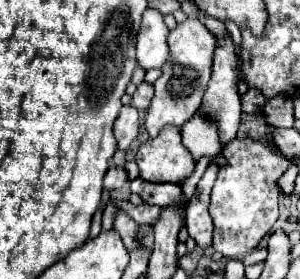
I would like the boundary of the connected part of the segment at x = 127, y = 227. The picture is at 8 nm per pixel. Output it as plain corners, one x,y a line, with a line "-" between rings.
118,211
116,221
114,221
114,229
118,229
122,241
126,241
124,245
126,245
130,251
134,251
134,249
140,247
140,243
138,243
138,239
136,239
138,225
136,225
136,223
134,223
134,221
124,213
124,211

